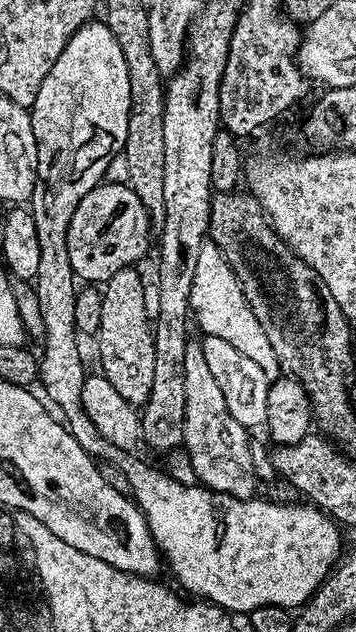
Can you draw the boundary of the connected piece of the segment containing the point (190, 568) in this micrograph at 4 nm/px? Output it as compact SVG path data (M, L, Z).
M90 21L83 25L71 37L65 51L50 69L49 75L42 81L41 87L30 106L31 126L35 146L38 151L38 163L33 195L29 202L29 212L37 228L37 243L40 244L40 266L33 282L39 301L39 309L44 325L43 357L39 361L39 383L46 395L63 411L62 418L81 449L102 464L109 464L123 474L131 484L130 496L133 498L143 517L147 521L147 530L151 533L162 560L171 568L171 573L192 593L195 599L218 605L228 614L251 613L257 607L272 605L282 609L298 610L307 604L318 591L320 585L332 574L340 560L340 526L321 509L310 504L278 505L277 502L248 499L239 501L224 493L215 493L198 483L182 485L174 481L167 473L147 465L137 457L136 452L114 446L105 439L93 421L85 414L81 403L81 391L87 378L83 367L81 351L77 343L79 332L76 327L77 278L69 263L68 229L81 199L98 186L113 159L120 156L128 139L129 73L125 64L125 55L118 46L117 39L109 31L106 22Z

